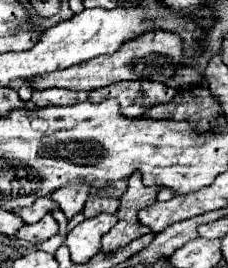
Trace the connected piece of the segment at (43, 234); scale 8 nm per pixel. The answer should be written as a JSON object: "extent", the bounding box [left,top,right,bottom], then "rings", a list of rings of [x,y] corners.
{"extent":[16,213,58,245],"rings":[[[48,213],[44,215],[38,223],[34,225],[22,225],[18,231],[16,231],[16,239],[22,239],[22,241],[28,241],[32,245],[40,245],[42,241],[48,241],[52,235],[58,233],[58,223],[56,219]]]}

